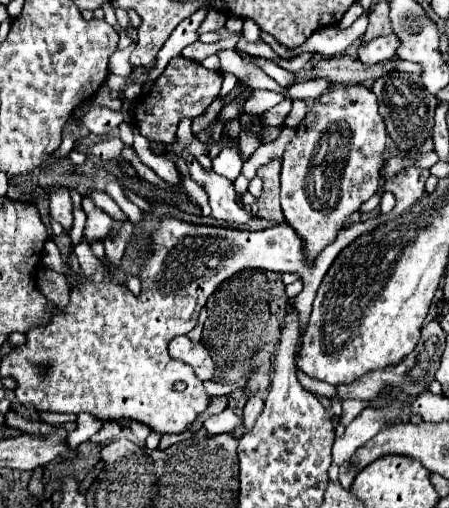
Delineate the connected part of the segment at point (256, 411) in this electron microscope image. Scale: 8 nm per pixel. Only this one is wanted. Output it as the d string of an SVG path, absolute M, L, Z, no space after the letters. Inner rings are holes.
M250 395L246 405L244 405L244 427L246 429L252 429L258 415L262 413L262 407L264 407L264 399L258 397L258 395Z

